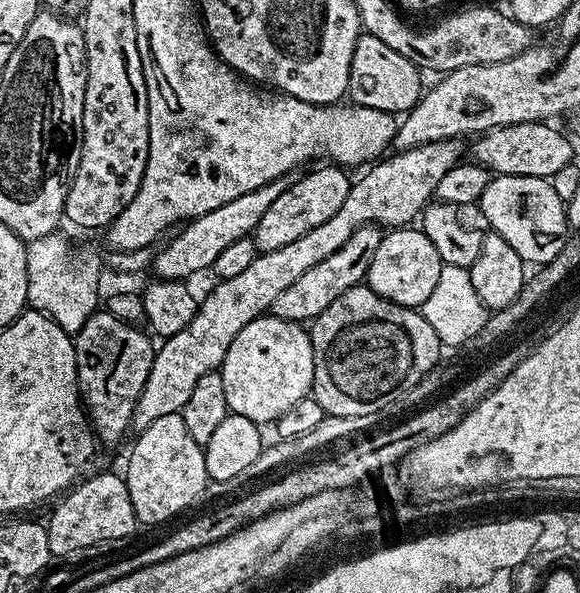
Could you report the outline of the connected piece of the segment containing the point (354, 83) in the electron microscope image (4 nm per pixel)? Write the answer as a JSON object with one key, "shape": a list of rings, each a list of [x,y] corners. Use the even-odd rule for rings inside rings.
{"shape":[[[365,32],[359,34],[356,52],[352,54],[352,68],[348,76],[348,98],[355,106],[376,108],[395,116],[405,115],[421,100],[423,71],[412,60],[402,56],[383,41]]]}

